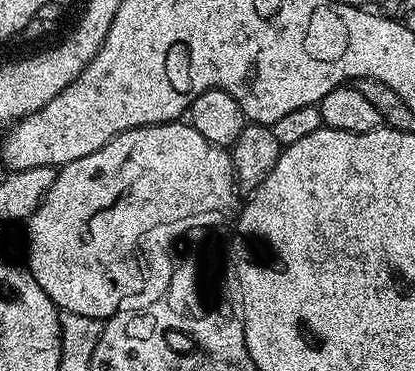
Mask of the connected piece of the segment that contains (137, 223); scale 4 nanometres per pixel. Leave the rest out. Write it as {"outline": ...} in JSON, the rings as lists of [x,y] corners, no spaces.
{"outline":[[[181,120],[166,121],[162,125],[145,125],[124,131],[116,135],[104,147],[84,155],[80,159],[72,159],[72,163],[61,166],[54,174],[52,187],[48,187],[46,198],[36,207],[36,211],[25,222],[26,228],[26,261],[30,273],[44,287],[48,299],[52,299],[62,313],[74,312],[76,315],[86,315],[101,319],[109,319],[118,310],[118,301],[126,297],[126,293],[134,293],[138,289],[138,265],[134,265],[134,241],[138,241],[138,233],[142,229],[150,229],[150,225],[155,225],[157,221],[174,217],[174,213],[184,211],[204,211],[206,209],[222,209],[228,207],[233,210],[236,203],[236,182],[234,180],[234,165],[230,161],[230,154],[221,145],[208,143],[200,131],[196,131],[188,123]]]}

